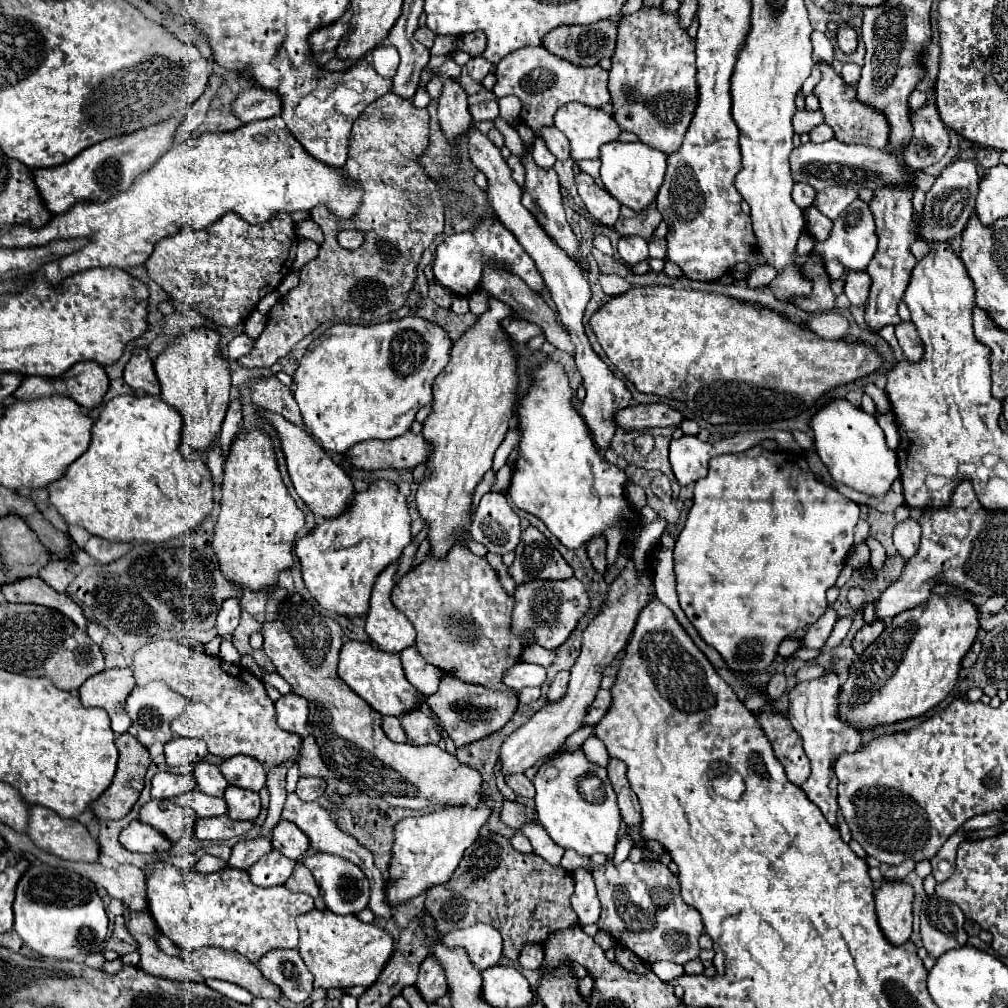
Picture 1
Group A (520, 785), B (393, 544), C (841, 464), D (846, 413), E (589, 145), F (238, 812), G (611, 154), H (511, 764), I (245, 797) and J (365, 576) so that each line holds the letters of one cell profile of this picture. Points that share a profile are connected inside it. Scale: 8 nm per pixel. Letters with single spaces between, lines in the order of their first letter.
A
B J
C D
E
F I
G
H

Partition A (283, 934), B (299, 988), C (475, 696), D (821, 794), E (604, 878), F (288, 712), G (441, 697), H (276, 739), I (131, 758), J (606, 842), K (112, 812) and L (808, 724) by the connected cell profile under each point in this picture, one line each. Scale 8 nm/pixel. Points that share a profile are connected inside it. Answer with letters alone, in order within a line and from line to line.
A
B
C G
D L
E
F
H
I K
J

